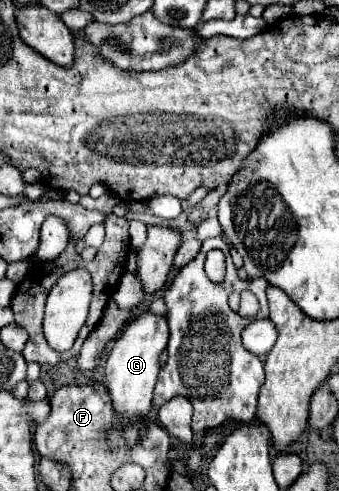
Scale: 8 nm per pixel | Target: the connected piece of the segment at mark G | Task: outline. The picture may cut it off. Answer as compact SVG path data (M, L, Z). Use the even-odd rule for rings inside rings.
M150 311L134 315L122 335L116 339L108 361L106 361L106 387L114 401L118 417L146 417L152 409L152 391L160 371L160 355L168 345L168 323L164 315L154 315Z

